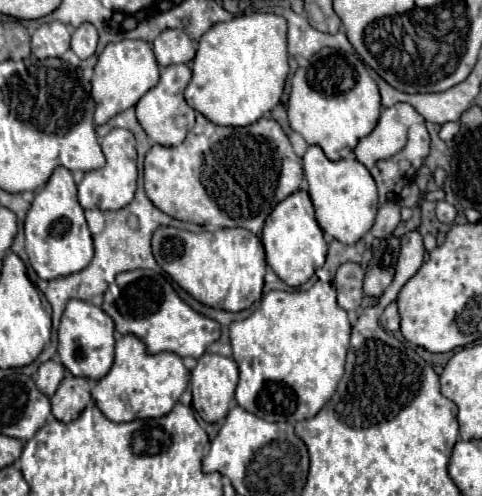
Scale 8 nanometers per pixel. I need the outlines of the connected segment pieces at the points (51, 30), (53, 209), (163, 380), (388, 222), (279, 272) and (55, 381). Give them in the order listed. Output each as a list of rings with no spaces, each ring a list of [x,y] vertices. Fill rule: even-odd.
[[[46,22],[32,34],[32,54],[40,60],[44,58],[60,58],[70,48],[70,32],[58,22]]]
[[[58,166],[46,186],[36,194],[24,224],[26,232],[26,250],[30,266],[42,280],[52,280],[58,276],[68,276],[80,272],[90,264],[94,256],[92,236],[84,220],[84,210],[76,198],[76,184],[72,172]]]
[[[128,334],[116,342],[114,364],[110,372],[100,378],[92,388],[92,398],[102,414],[112,422],[130,422],[138,418],[162,418],[180,400],[190,380],[190,372],[184,368],[178,354],[160,352],[148,354],[140,338]]]
[[[386,202],[380,206],[378,216],[376,216],[376,224],[372,226],[370,234],[376,238],[386,238],[394,232],[398,222],[400,222],[400,204],[398,202]]]
[[[298,190],[290,194],[270,212],[262,230],[262,244],[266,250],[268,266],[288,286],[300,286],[308,282],[308,278],[316,272],[316,268],[324,266],[328,246],[324,240],[324,232],[320,230],[314,218],[314,206],[308,192]]]
[[[48,360],[48,362],[40,364],[40,368],[36,372],[36,384],[38,384],[38,388],[42,388],[42,392],[46,392],[46,396],[52,396],[64,376],[66,376],[64,366],[56,360]]]

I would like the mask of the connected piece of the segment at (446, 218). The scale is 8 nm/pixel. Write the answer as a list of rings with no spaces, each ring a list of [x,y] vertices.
[[[440,200],[440,202],[436,204],[436,216],[438,216],[440,222],[452,224],[454,218],[456,218],[456,208],[454,208],[452,204],[448,204],[446,200]]]

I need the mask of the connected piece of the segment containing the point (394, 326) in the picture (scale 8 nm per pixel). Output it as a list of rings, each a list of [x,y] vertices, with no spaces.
[[[392,302],[392,304],[386,306],[386,310],[380,316],[380,322],[382,322],[384,330],[390,330],[390,332],[396,332],[400,328],[400,316],[398,316],[396,302]]]

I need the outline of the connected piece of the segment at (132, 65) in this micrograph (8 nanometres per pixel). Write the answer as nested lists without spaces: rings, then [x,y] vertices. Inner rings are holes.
[[[120,40],[114,44],[108,44],[102,54],[98,56],[98,64],[94,66],[94,76],[91,81],[90,95],[96,102],[94,112],[94,124],[106,124],[116,114],[136,106],[136,102],[158,84],[160,68],[152,52],[152,44],[144,40]]]

